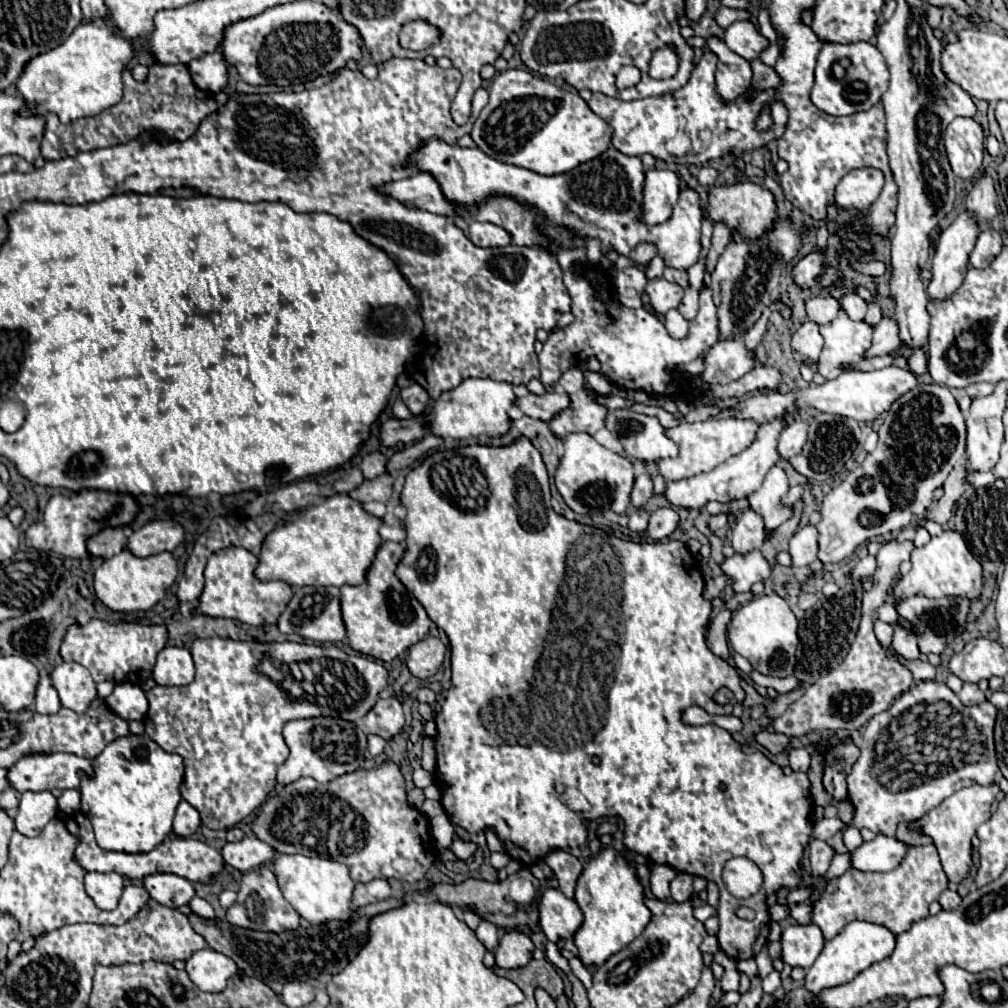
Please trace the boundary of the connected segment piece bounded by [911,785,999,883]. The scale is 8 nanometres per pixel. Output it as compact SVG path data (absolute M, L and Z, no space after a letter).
M971 785L965 789L955 791L951 797L947 797L939 807L931 809L931 813L927 813L927 817L921 817L919 821L913 821L911 827L915 829L923 829L925 835L929 835L935 841L935 847L939 851L941 857L941 865L945 875L949 877L949 881L953 883L961 883L971 869L971 839L977 831L977 827L987 821L991 817L991 803L995 801L999 793L997 785Z

